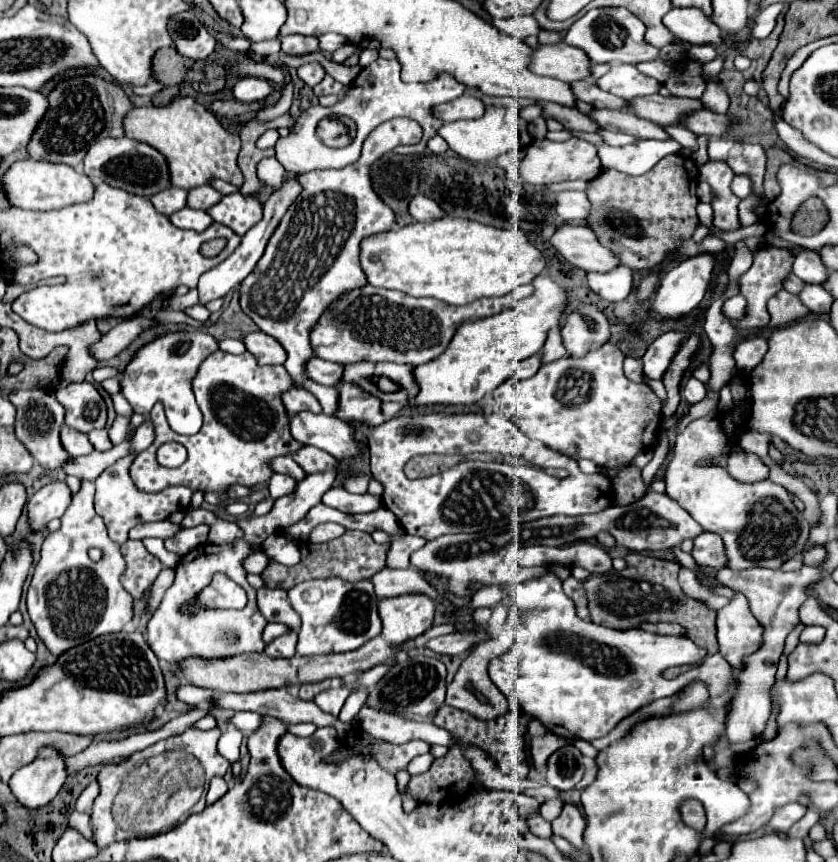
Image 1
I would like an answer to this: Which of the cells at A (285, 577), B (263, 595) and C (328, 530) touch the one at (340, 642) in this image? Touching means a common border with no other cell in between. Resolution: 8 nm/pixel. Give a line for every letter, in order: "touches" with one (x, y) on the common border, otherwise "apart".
A: touches (327, 578)
B: touches (293, 609)
C: apart

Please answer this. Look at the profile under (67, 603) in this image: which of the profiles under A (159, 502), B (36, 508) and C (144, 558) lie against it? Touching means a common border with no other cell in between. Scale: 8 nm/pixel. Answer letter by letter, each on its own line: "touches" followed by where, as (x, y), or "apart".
A: touches (101, 516)
B: touches (68, 506)
C: touches (123, 572)

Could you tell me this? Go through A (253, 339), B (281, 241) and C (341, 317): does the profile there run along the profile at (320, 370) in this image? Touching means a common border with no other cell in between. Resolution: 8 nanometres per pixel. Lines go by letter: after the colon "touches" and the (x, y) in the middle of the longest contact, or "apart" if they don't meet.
A: apart
B: touches (313, 380)
C: touches (329, 360)

